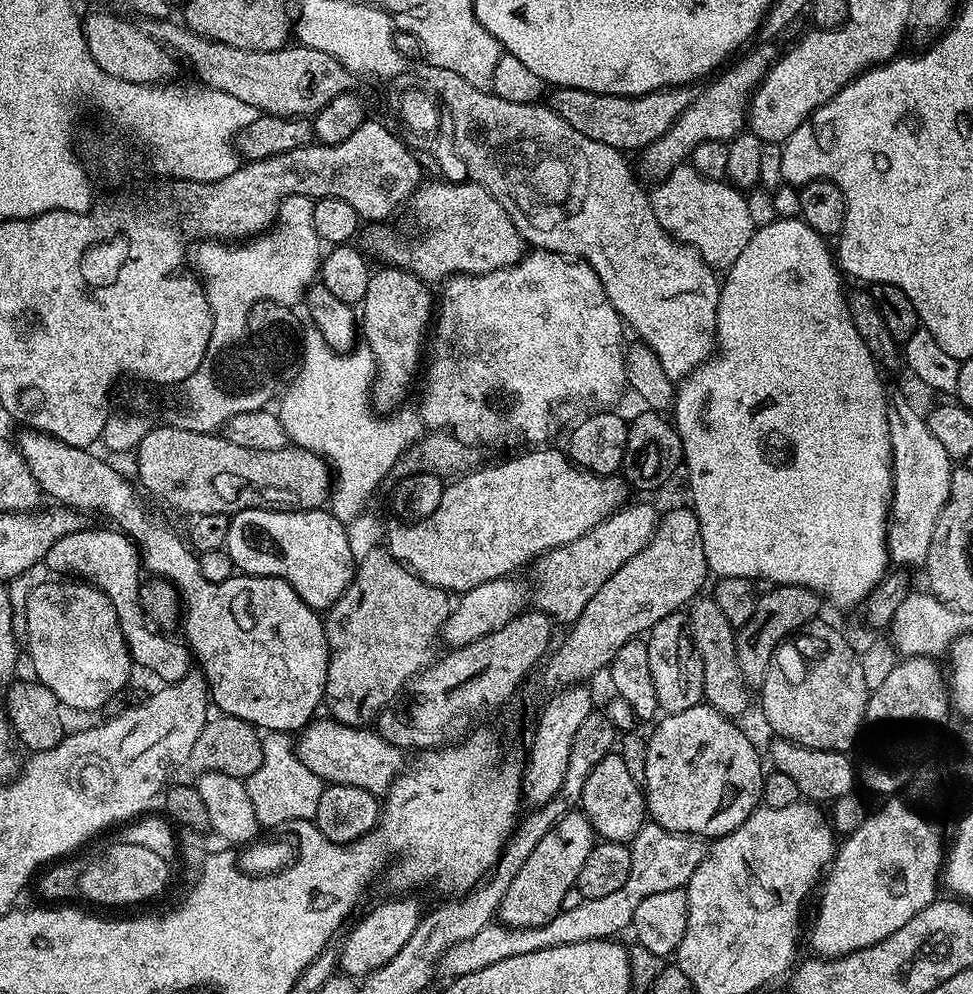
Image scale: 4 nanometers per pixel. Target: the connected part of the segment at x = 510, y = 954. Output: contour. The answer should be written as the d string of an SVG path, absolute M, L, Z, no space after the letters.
M651 822L645 823L640 833L630 842L630 878L626 878L619 890L606 898L581 899L574 910L561 910L542 926L533 928L507 928L504 924L493 922L482 926L474 938L458 942L448 950L442 961L442 969L448 978L474 974L474 970L486 970L502 958L518 958L518 954L534 954L534 950L546 950L554 946L570 946L574 942L607 940L619 937L623 928L627 929L634 918L634 910L650 894L662 894L665 890L687 889L690 878L706 855L705 841L699 836L683 836L681 832L671 832Z

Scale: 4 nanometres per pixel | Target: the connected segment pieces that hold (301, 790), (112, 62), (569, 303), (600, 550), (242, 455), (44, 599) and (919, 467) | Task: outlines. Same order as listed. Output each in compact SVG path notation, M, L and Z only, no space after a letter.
M282 732L265 733L263 742L263 760L254 774L245 779L250 802L254 805L254 814L261 827L278 826L286 822L306 822L313 819L318 801L325 788L323 780L318 778L307 766L303 766L296 756L293 739Z
M96 12L89 20L83 21L82 27L86 46L94 62L98 62L103 72L114 78L124 80L128 84L159 85L167 81L171 77L168 75L176 68L177 61L173 53L163 48L157 40L151 40L139 23L131 24L128 20L119 20L108 12Z
M544 248L529 251L517 264L508 264L493 272L481 276L453 276L443 285L444 293L439 293L438 307L434 312L434 327L430 332L430 347L426 352L426 371L424 393L420 396L418 411L421 420L429 429L439 430L463 444L528 444L524 446L544 446L552 436L552 423L556 416L552 411L563 404L593 404L596 410L608 410L623 398L628 388L628 362L624 332L626 325L620 319L620 313L610 302L598 274L576 258L560 256L556 252L547 252Z
M631 504L605 518L598 526L594 526L594 530L582 534L582 538L574 538L574 542L561 544L535 561L534 569L536 568L536 576L540 579L539 611L545 612L556 622L575 621L602 584L624 562L651 542L658 523L658 513L648 504Z
M168 422L163 424L161 428L152 426L134 451L136 472L140 475L139 487L154 499L161 500L166 507L185 512L185 517L202 514L228 516L251 508L305 512L311 508L324 508L329 503L334 473L324 457L310 450L295 446L278 450L246 450L246 446L234 446L224 434L195 433L194 430L173 428Z
M49 579L44 581L42 585L35 587L34 590L28 593L28 600L25 602L25 606L22 609L22 615L24 615L24 624L22 620L22 628L28 631L28 648L26 644L26 656L32 659L32 668L35 679L41 684L45 684L51 692L60 699L61 705L65 709L73 708L76 712L96 712L108 699L111 698L115 692L120 692L128 684L128 675L134 672L134 665L132 662L132 656L128 653L128 643L124 641L124 635L122 634L122 626L118 622L118 614L114 614L114 606L110 602L110 598L106 598L106 594L97 588L95 585L91 585L81 580L57 580Z
M896 390L887 397L887 425L892 452L892 498L887 523L889 559L898 566L921 565L927 561L934 526L949 500L954 466L938 438L930 432L923 413L914 408L907 396Z

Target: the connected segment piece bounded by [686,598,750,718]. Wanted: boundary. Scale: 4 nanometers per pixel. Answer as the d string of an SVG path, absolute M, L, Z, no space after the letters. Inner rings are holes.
M710 598L692 600L686 615L692 627L694 646L702 658L702 678L704 679L704 700L723 716L740 718L748 708L749 689L738 670L738 650L736 649L736 629L722 615L718 602Z

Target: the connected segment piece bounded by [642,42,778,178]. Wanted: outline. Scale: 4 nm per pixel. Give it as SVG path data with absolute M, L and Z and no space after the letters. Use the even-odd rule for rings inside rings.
M764 42L753 52L748 53L736 66L729 65L719 73L720 78L703 93L697 95L696 101L676 119L674 126L662 134L653 144L643 149L644 164L655 178L663 178L675 168L681 167L691 157L694 146L707 140L732 140L745 131L748 119L748 106L752 93L764 81L764 76L776 63L778 48L775 43Z

